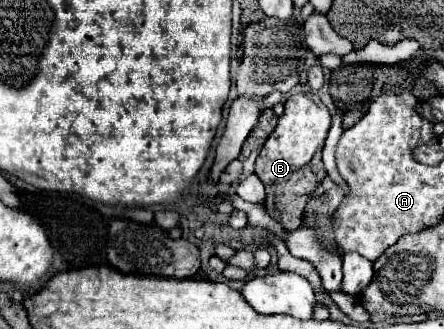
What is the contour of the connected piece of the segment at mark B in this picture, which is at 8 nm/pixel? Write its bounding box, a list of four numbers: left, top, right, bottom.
[256,92,330,230]

